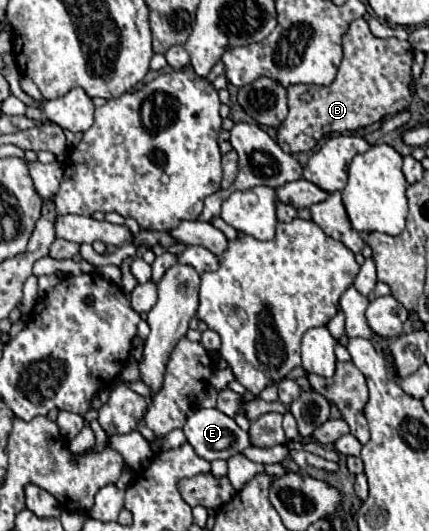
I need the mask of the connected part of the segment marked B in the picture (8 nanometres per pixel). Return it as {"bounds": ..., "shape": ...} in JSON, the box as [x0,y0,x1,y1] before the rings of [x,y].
{"bounds":[276,19,412,153],"shape":[[[356,19],[350,23],[350,29],[344,35],[342,41],[344,47],[344,59],[338,69],[336,79],[326,87],[306,87],[306,85],[290,85],[288,87],[288,115],[282,121],[282,125],[276,129],[276,141],[286,153],[300,153],[310,151],[320,141],[320,137],[328,133],[344,133],[344,131],[356,131],[362,127],[368,127],[372,123],[378,123],[384,115],[396,115],[410,107],[412,103],[412,47],[408,41],[400,41],[396,37],[378,39],[370,33],[370,27],[364,19]]]}

